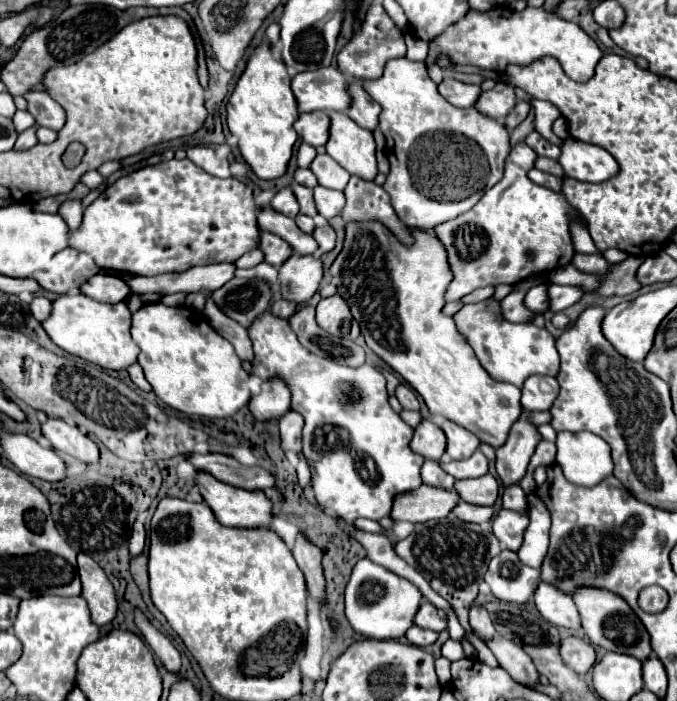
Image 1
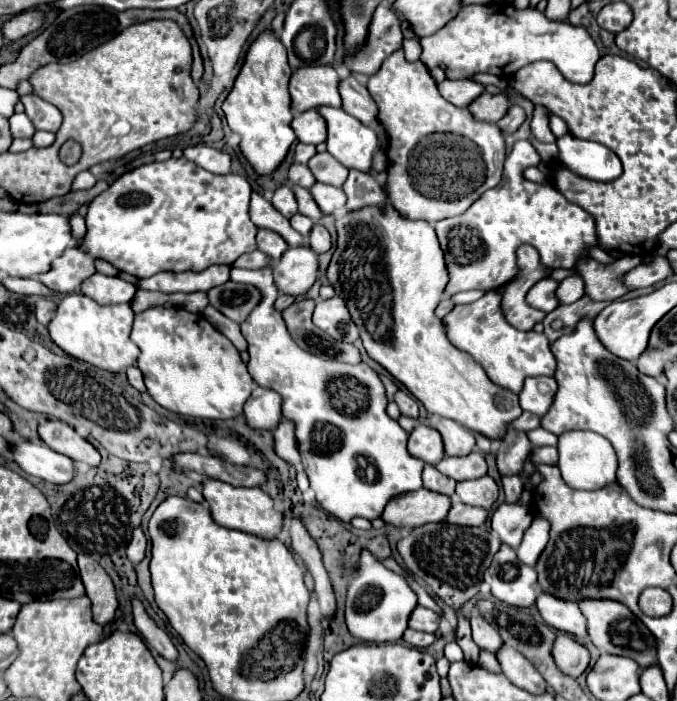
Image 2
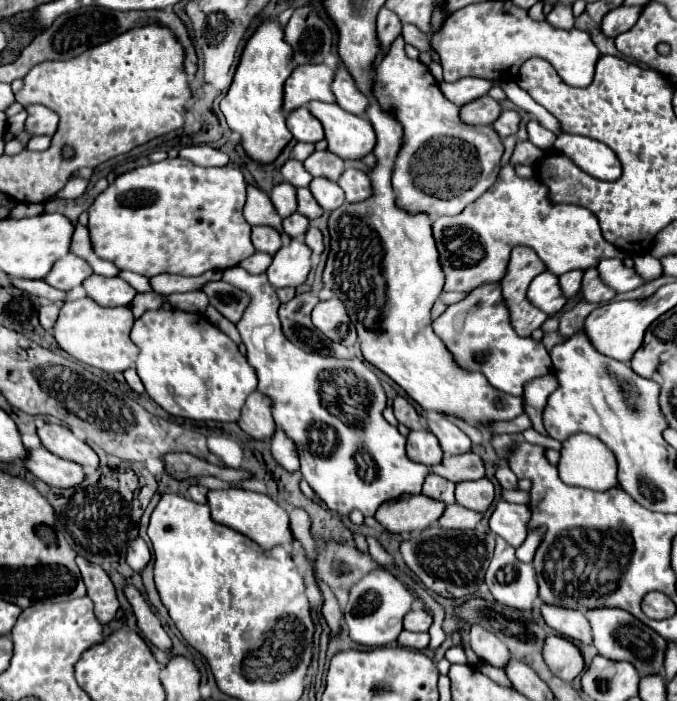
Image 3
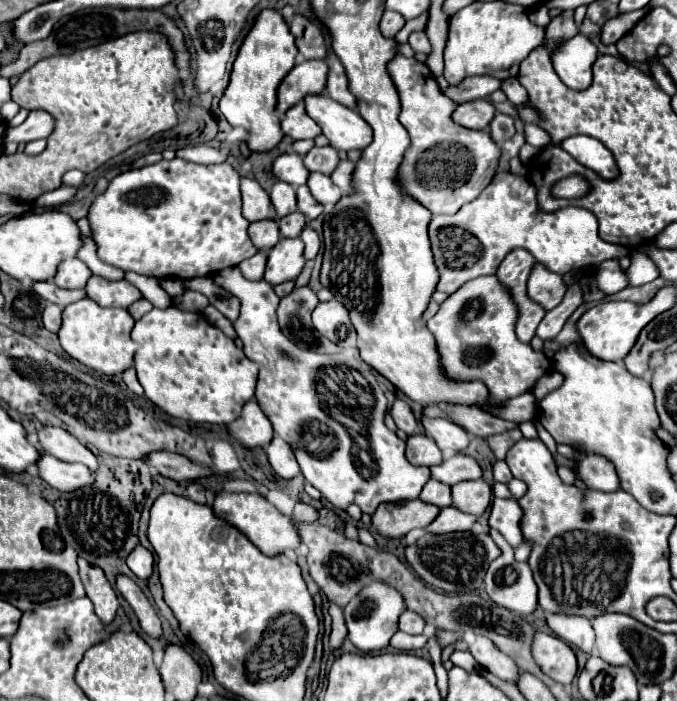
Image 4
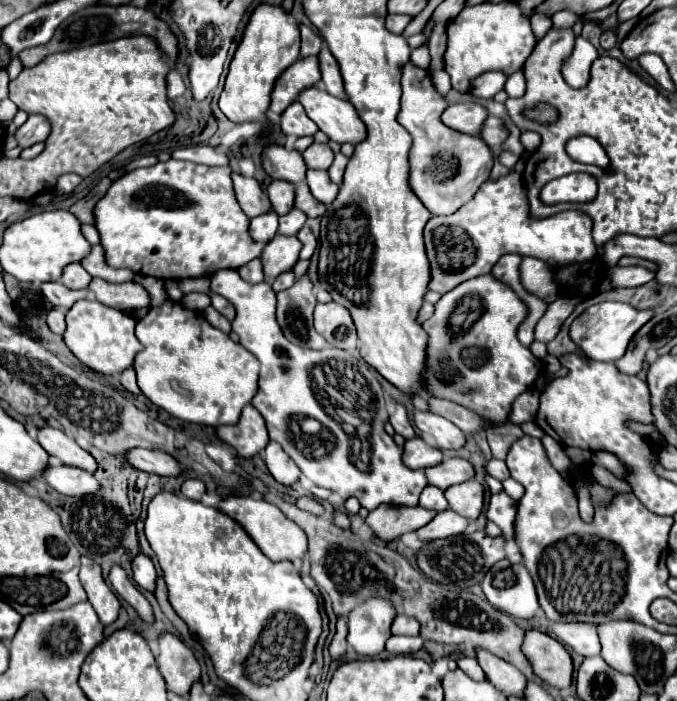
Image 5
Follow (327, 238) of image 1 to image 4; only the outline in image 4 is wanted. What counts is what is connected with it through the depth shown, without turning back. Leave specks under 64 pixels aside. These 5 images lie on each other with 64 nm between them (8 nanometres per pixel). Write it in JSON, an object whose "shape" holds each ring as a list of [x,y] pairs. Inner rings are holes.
{"shape":[[[306,226],[304,230],[302,230],[302,234],[300,234],[300,240],[304,242],[304,258],[306,260],[312,260],[316,254],[318,254],[318,250],[320,250],[320,238],[318,238],[318,234],[310,228],[310,226]]]}

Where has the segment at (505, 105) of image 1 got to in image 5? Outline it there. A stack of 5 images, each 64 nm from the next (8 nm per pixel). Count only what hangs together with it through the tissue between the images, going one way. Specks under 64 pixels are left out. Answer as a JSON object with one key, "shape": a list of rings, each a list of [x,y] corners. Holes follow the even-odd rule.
{"shape":[[[454,104],[448,106],[448,110],[444,110],[442,114],[442,122],[452,128],[452,130],[460,130],[462,134],[480,134],[480,126],[486,120],[488,112],[486,108],[478,106],[478,104]]]}

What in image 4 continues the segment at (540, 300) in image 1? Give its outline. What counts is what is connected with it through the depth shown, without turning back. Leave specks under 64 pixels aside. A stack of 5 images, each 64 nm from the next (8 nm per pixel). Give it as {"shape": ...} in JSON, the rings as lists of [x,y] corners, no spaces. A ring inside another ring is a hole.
{"shape":[[[536,262],[528,276],[528,296],[536,300],[542,308],[552,310],[554,306],[560,304],[566,292],[566,284],[560,278],[562,278],[560,274],[554,274]]]}

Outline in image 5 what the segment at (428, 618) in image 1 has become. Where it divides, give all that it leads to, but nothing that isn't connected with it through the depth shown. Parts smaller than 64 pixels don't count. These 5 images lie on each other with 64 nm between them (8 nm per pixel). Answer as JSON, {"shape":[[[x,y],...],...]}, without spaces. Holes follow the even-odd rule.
{"shape":[[[396,616],[392,622],[392,634],[404,634],[404,636],[418,636],[420,624],[410,616]]]}

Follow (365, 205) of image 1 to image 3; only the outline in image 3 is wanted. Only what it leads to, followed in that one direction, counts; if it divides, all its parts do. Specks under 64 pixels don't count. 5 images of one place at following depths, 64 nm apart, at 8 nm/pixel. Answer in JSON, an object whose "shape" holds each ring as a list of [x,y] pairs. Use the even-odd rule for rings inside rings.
{"shape":[[[348,166],[344,170],[344,174],[338,178],[338,186],[346,192],[348,202],[358,202],[358,200],[364,200],[372,194],[368,176],[362,170],[352,168],[352,166]]]}

